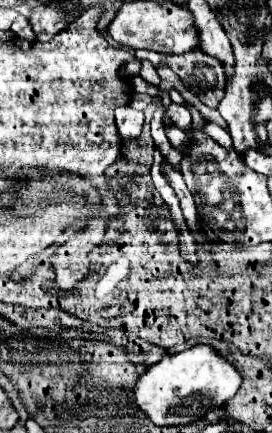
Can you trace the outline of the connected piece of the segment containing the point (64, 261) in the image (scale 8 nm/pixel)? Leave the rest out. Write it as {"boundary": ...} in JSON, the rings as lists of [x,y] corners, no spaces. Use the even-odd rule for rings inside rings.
{"boundary":[[[88,226],[78,240],[68,240],[60,252],[52,256],[52,264],[56,268],[56,282],[62,290],[74,288],[74,282],[86,276],[88,270],[88,252],[92,250],[94,244],[103,241],[104,232],[98,230],[96,226]],[[98,240],[98,242],[96,242]]]}

